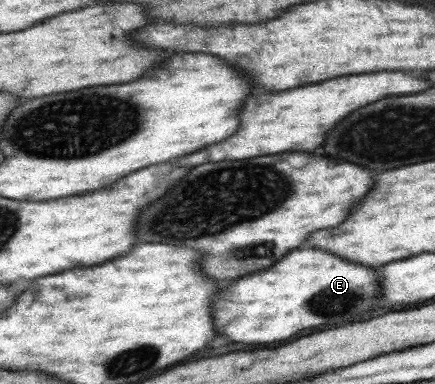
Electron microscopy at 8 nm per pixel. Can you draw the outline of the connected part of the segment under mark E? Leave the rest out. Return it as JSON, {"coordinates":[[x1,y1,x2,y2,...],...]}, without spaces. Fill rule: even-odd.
{"coordinates":[[302,245,261,271,228,285,212,303,218,335,236,343,284,341,304,329,332,329,358,322,358,315,372,311,379,303,376,271,326,250]]}

